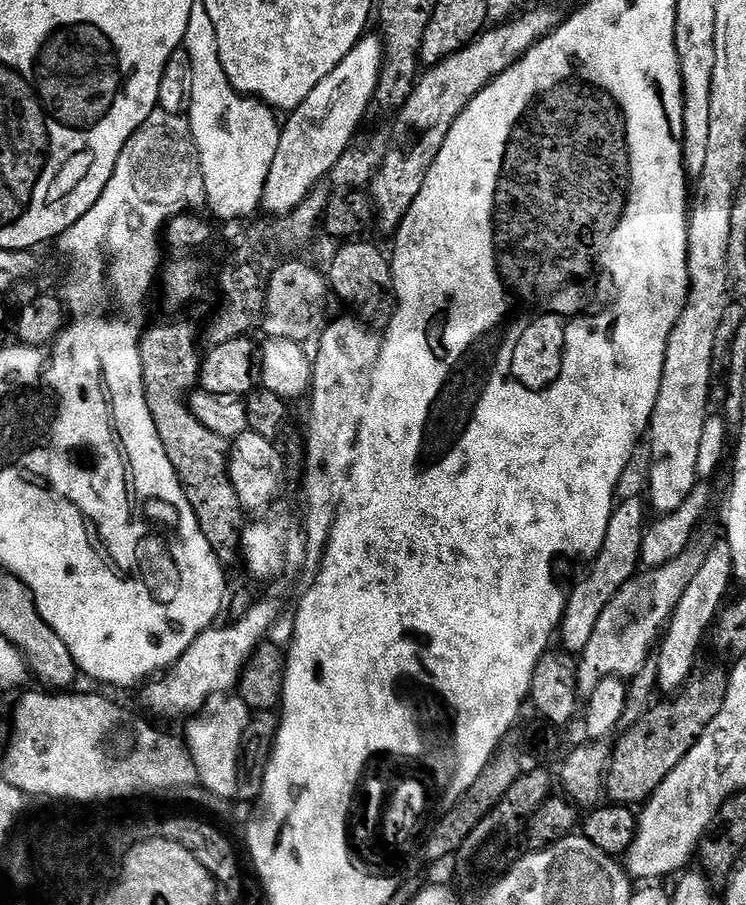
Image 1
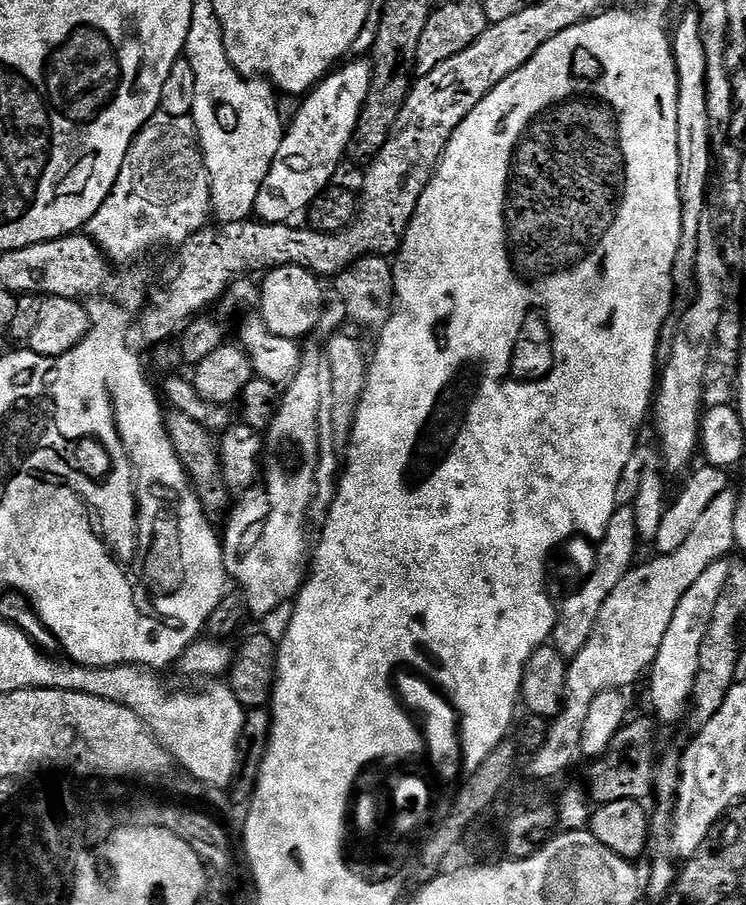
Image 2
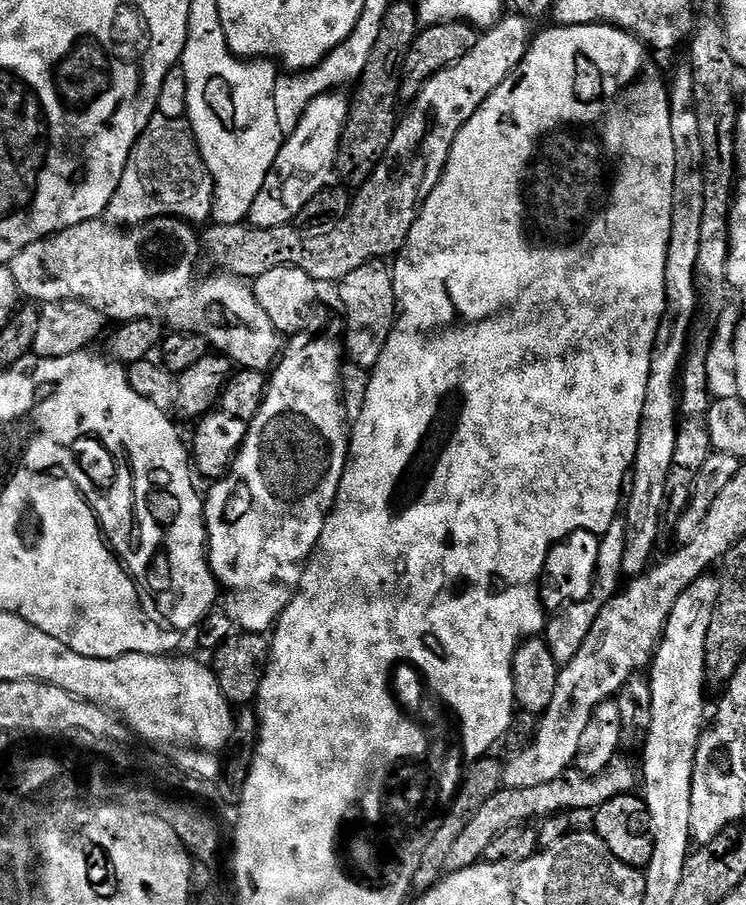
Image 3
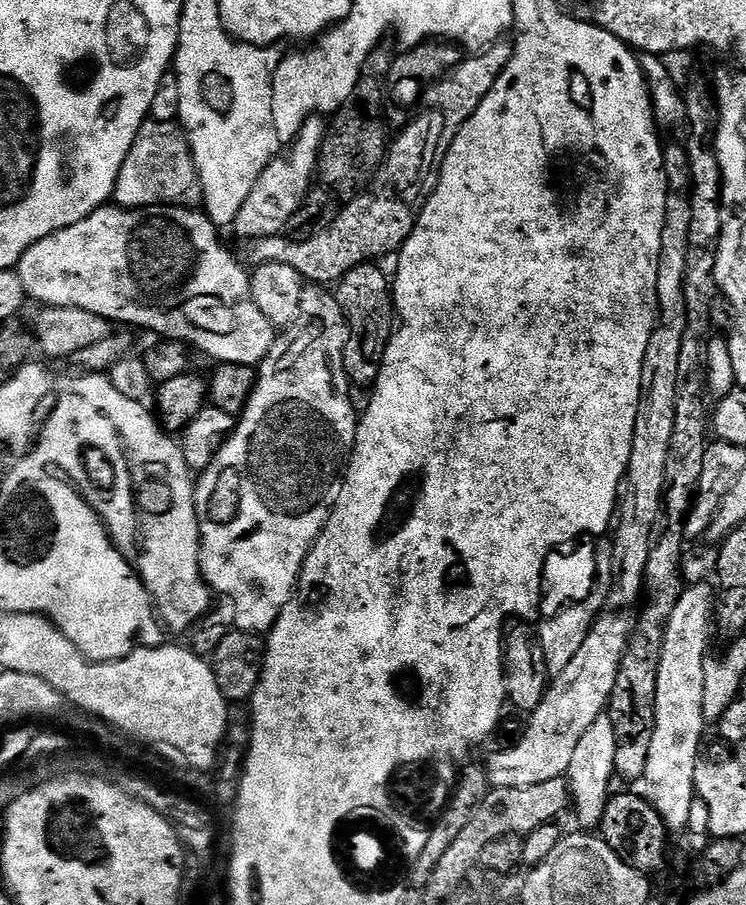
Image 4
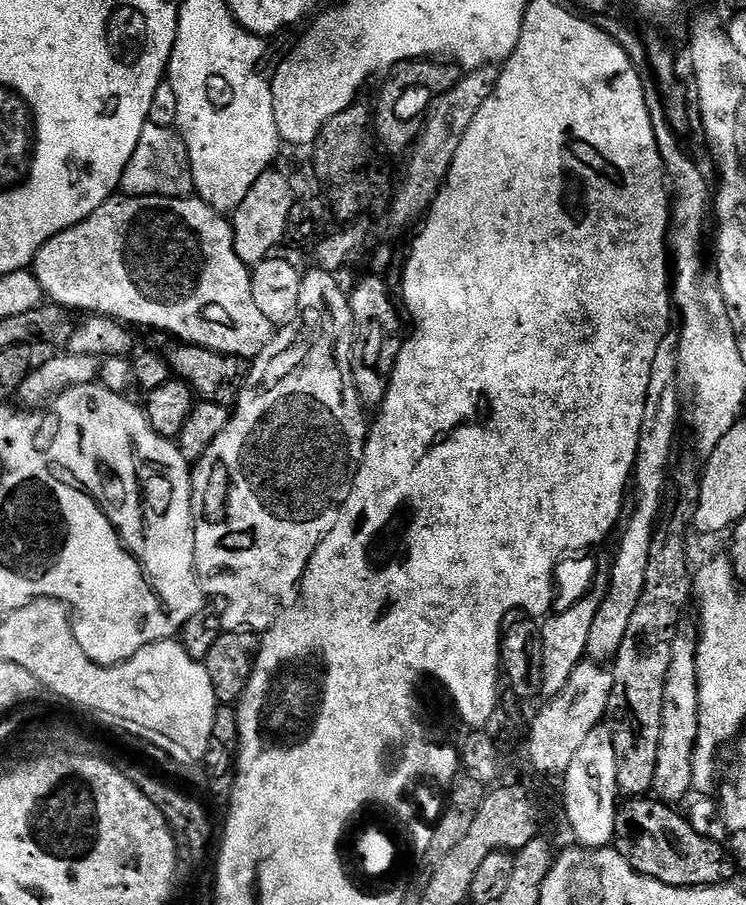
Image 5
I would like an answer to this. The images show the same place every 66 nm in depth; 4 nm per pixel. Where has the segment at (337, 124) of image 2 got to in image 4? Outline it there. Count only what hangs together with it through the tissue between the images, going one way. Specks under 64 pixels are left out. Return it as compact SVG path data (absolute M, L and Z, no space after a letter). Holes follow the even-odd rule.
M321 115L310 117L291 145L289 149L291 152L287 158L278 156L259 175L258 182L254 184L254 188L246 198L246 202L243 203L242 210L239 211L232 225L233 231L236 231L240 237L246 238L245 241L260 240L262 237L283 233L287 229L294 210L303 199L304 193L309 191L313 183L313 181L311 182L312 178L315 179L320 149L324 143L327 127L327 123Z

